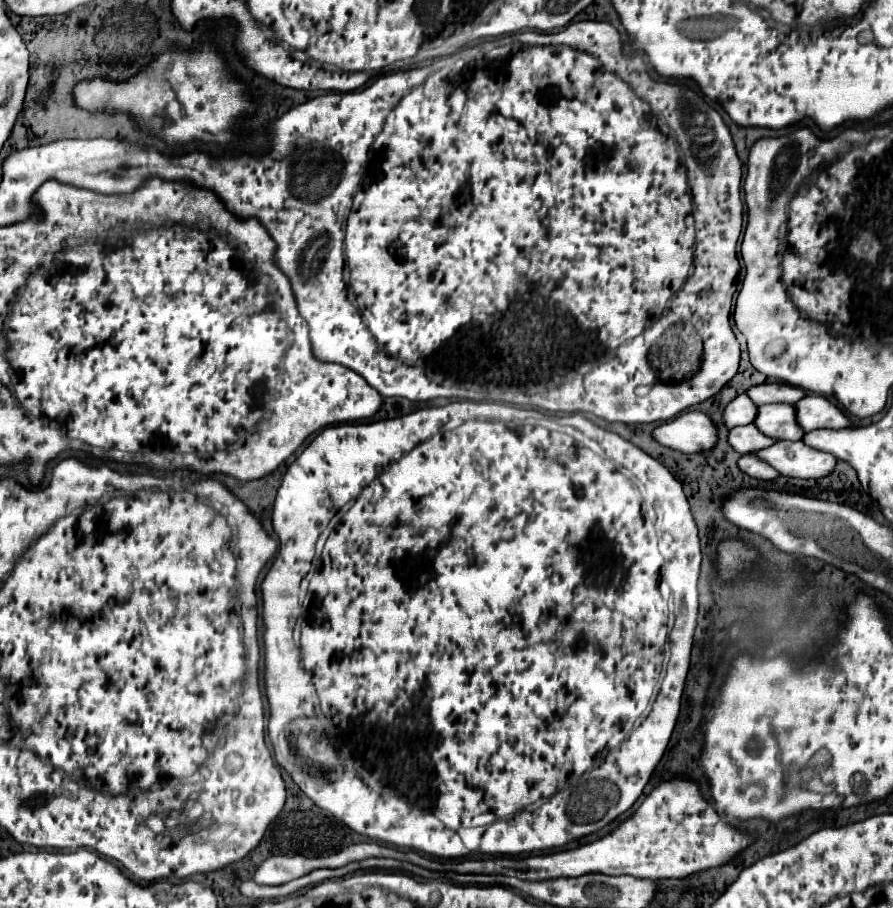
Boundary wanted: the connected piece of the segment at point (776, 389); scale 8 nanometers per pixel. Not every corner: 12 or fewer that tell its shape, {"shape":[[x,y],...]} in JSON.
{"shape":[[764,383],[746,393],[756,405],[792,403],[806,395],[786,383]]}

